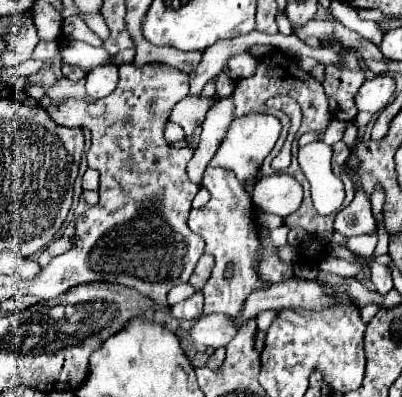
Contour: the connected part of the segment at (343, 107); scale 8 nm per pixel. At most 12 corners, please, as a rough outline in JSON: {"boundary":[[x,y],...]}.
{"boundary":[[352,49],[328,64],[322,86],[330,114],[350,120],[366,76]]}

